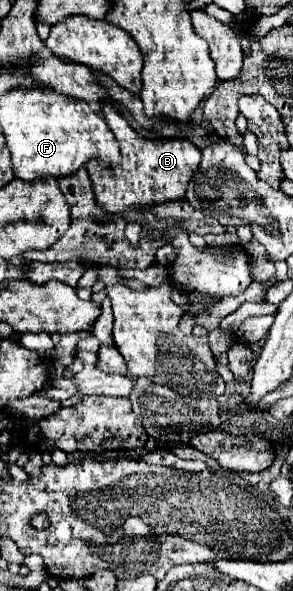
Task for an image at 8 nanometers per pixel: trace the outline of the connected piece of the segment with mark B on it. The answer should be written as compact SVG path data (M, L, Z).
M105 108L103 118L121 146L123 162L117 168L105 170L101 170L101 166L95 160L87 164L95 202L107 214L123 214L127 210L139 210L143 206L155 206L169 200L183 200L187 184L199 168L201 150L189 140L181 138L145 140L143 136L137 136L137 132L133 132L133 128L129 128L129 124L125 124L125 120L121 120L121 116L117 116L117 112L113 112L111 108Z

